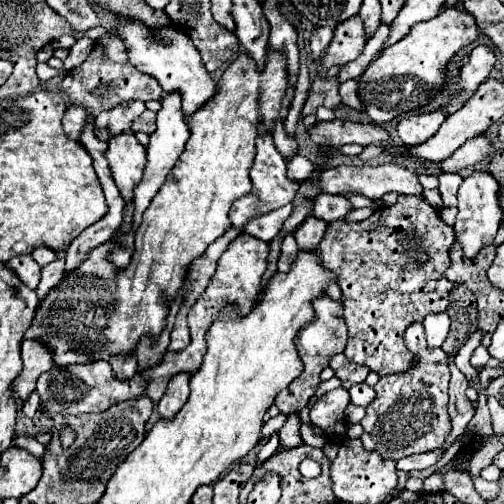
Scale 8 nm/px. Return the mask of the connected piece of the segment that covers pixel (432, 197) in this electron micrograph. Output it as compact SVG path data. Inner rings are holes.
M437 188L436 189L425 189L422 195L425 198L425 200L428 202L428 204L436 208L436 210L442 210L444 208L441 194Z

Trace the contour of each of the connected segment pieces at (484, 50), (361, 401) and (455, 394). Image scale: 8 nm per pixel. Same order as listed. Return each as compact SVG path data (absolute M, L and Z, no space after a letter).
M476 46L472 50L468 64L462 66L462 74L458 78L458 92L452 94L452 100L446 108L446 114L456 112L460 102L466 102L474 94L474 90L488 78L494 62L496 62L496 56L494 56L492 48Z
M354 384L350 388L350 398L352 398L352 404L356 406L368 406L372 400L374 400L374 388L370 388L368 384Z
M449 356L448 364L450 370L450 402L448 402L448 414L450 414L450 420L452 420L452 432L446 438L442 450L446 450L448 446L452 446L452 442L466 430L468 422L474 416L474 406L472 406L472 402L466 396L468 382L466 382L464 374L454 364L454 356Z

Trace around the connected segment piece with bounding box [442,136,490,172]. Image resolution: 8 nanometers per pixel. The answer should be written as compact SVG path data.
M476 136L468 140L464 146L460 146L450 158L446 158L442 166L446 172L458 172L460 168L466 168L484 160L488 152L490 152L490 142L484 136Z

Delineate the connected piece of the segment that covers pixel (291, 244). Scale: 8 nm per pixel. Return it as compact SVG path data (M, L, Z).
M288 234L282 242L282 252L280 252L280 260L278 260L278 272L288 272L290 264L296 260L298 254L298 244L292 238L292 234Z

